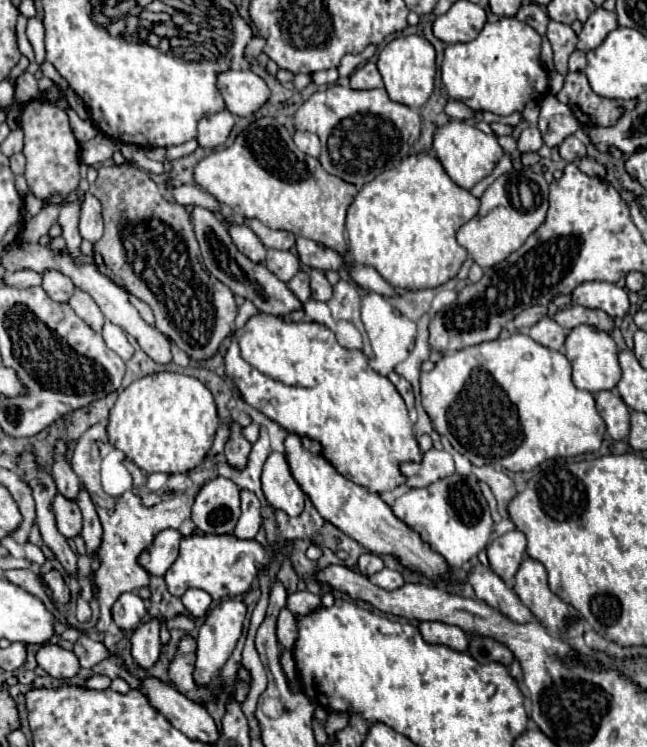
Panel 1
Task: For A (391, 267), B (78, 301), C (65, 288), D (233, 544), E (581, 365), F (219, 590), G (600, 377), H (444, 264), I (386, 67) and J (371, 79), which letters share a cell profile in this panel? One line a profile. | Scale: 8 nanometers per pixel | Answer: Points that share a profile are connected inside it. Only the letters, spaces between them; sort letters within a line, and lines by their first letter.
A H
B
C
D F
E G
I
J

